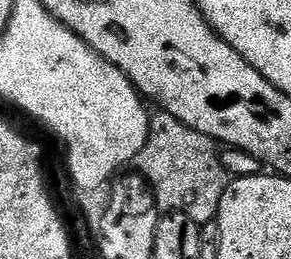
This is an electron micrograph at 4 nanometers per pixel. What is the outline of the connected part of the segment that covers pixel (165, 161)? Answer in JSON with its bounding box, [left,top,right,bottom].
[134,112,226,223]

